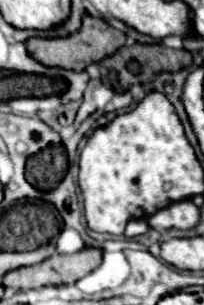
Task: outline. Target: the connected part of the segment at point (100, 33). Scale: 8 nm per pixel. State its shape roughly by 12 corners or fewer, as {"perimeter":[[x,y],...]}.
{"perimeter":[[83,18],[67,38],[31,38],[39,64],[83,72],[111,56],[127,36],[103,20]]}

